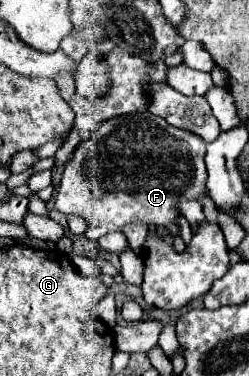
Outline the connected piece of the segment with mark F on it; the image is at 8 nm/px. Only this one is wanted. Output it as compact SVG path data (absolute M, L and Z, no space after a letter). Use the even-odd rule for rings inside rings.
M135 112L135 114L123 114L123 116L115 116L107 122L101 122L93 136L89 140L81 140L77 150L73 152L73 158L65 164L65 172L63 172L63 178L61 178L61 184L59 184L59 194L57 194L57 210L67 214L67 216L81 216L87 224L87 230L85 230L85 236L89 240L99 240L101 236L109 234L109 232L123 232L123 226L129 224L129 222L141 222L145 226L157 226L157 228L165 228L167 232L171 232L173 236L179 236L179 226L177 226L177 220L183 218L183 214L177 210L177 202L181 198L185 200L201 200L205 198L205 178L207 178L207 170L205 170L205 142L193 134L193 132L185 132L185 130L179 130L179 128L173 128L169 126L163 118L157 118L155 114L149 114L149 112Z

